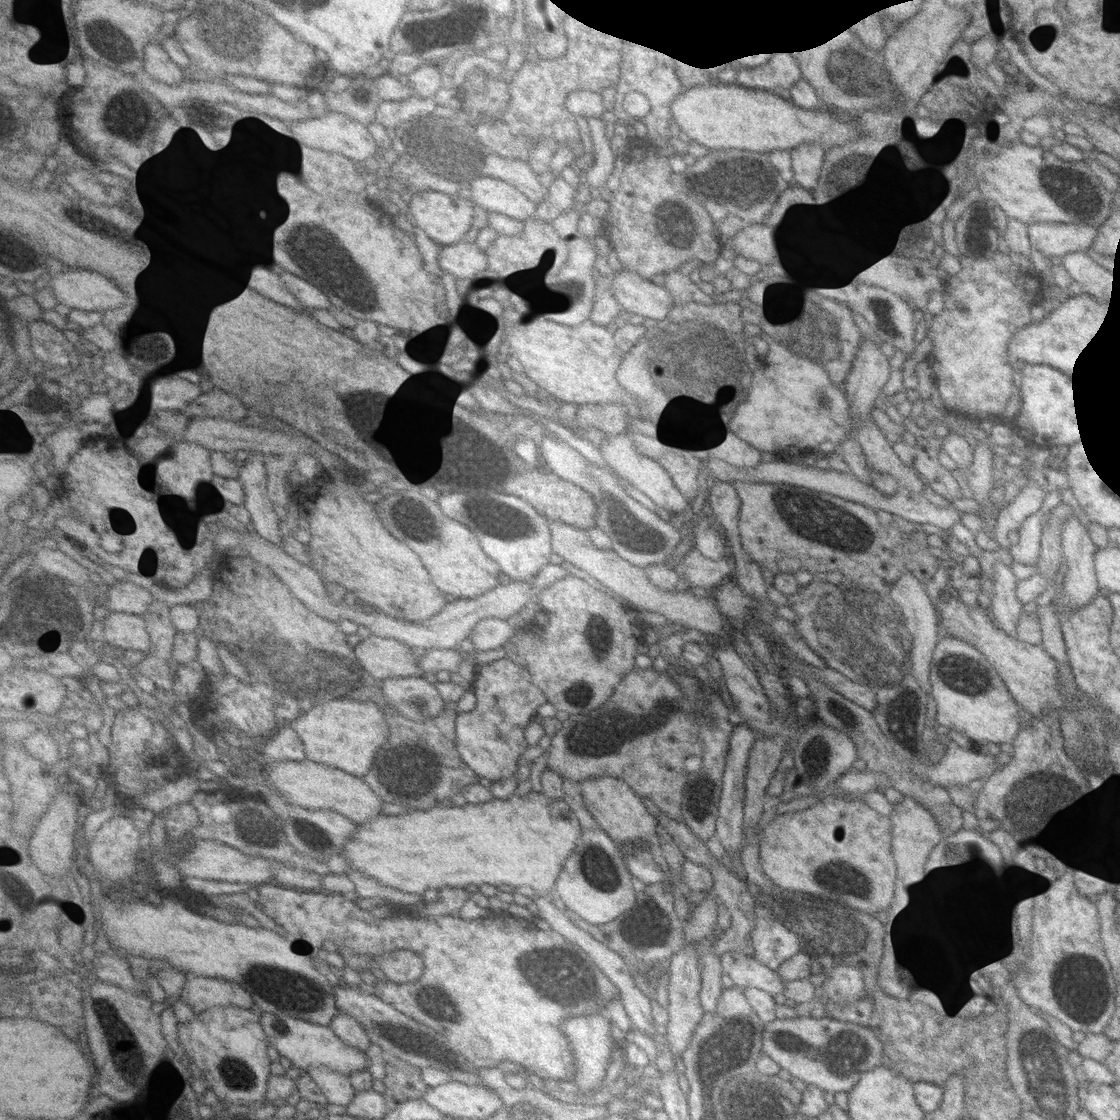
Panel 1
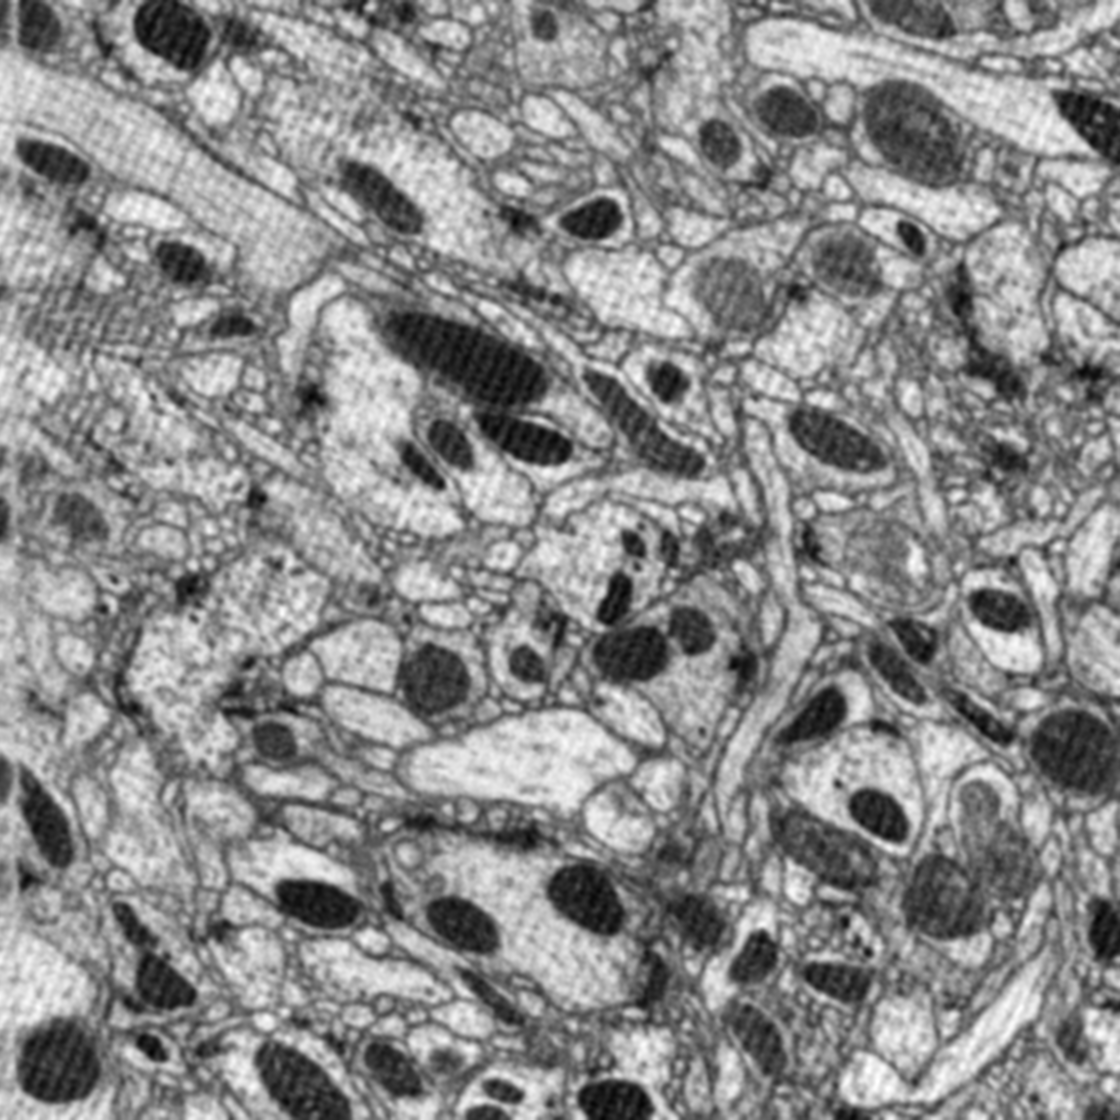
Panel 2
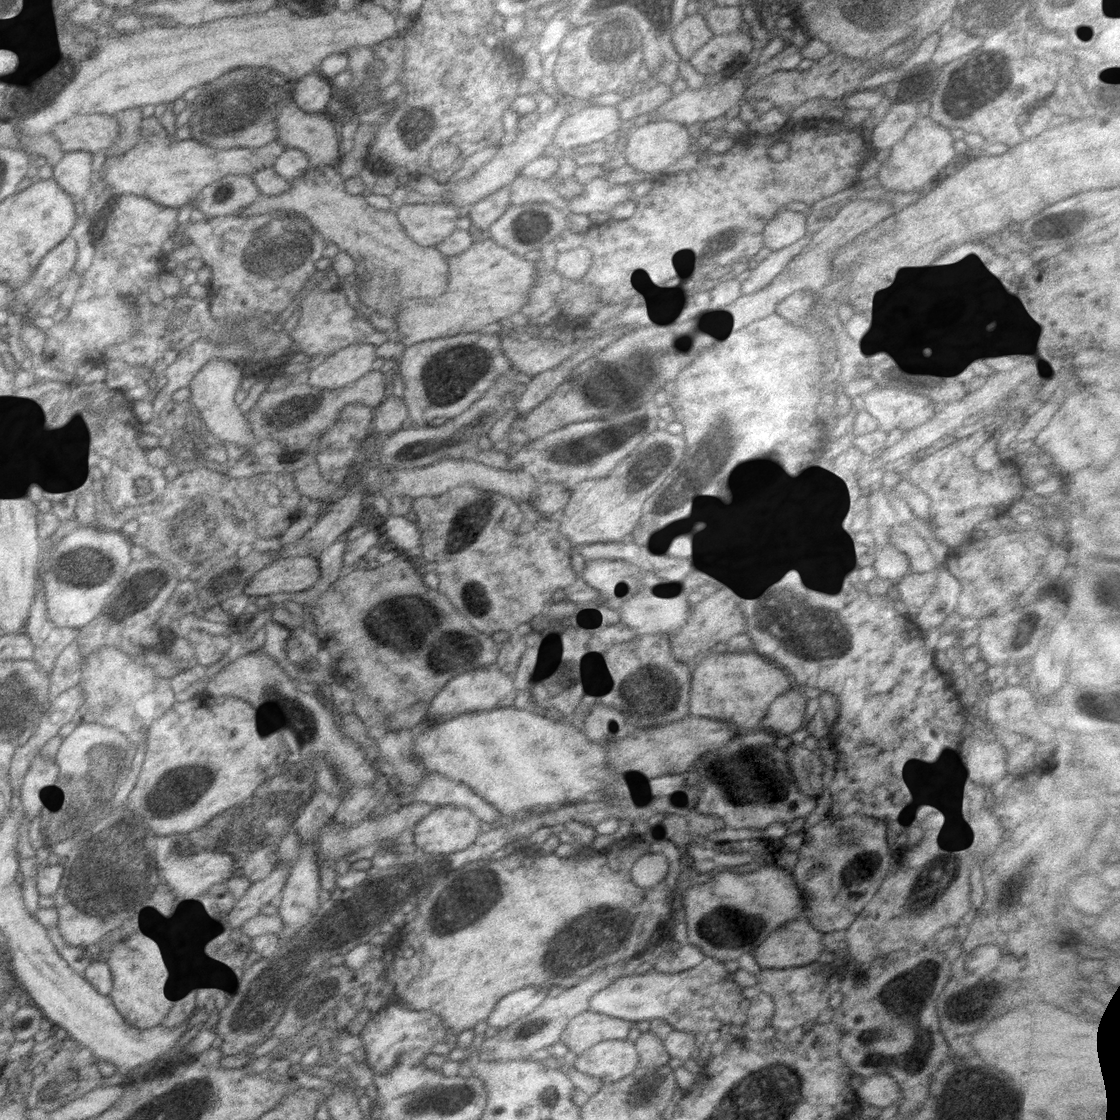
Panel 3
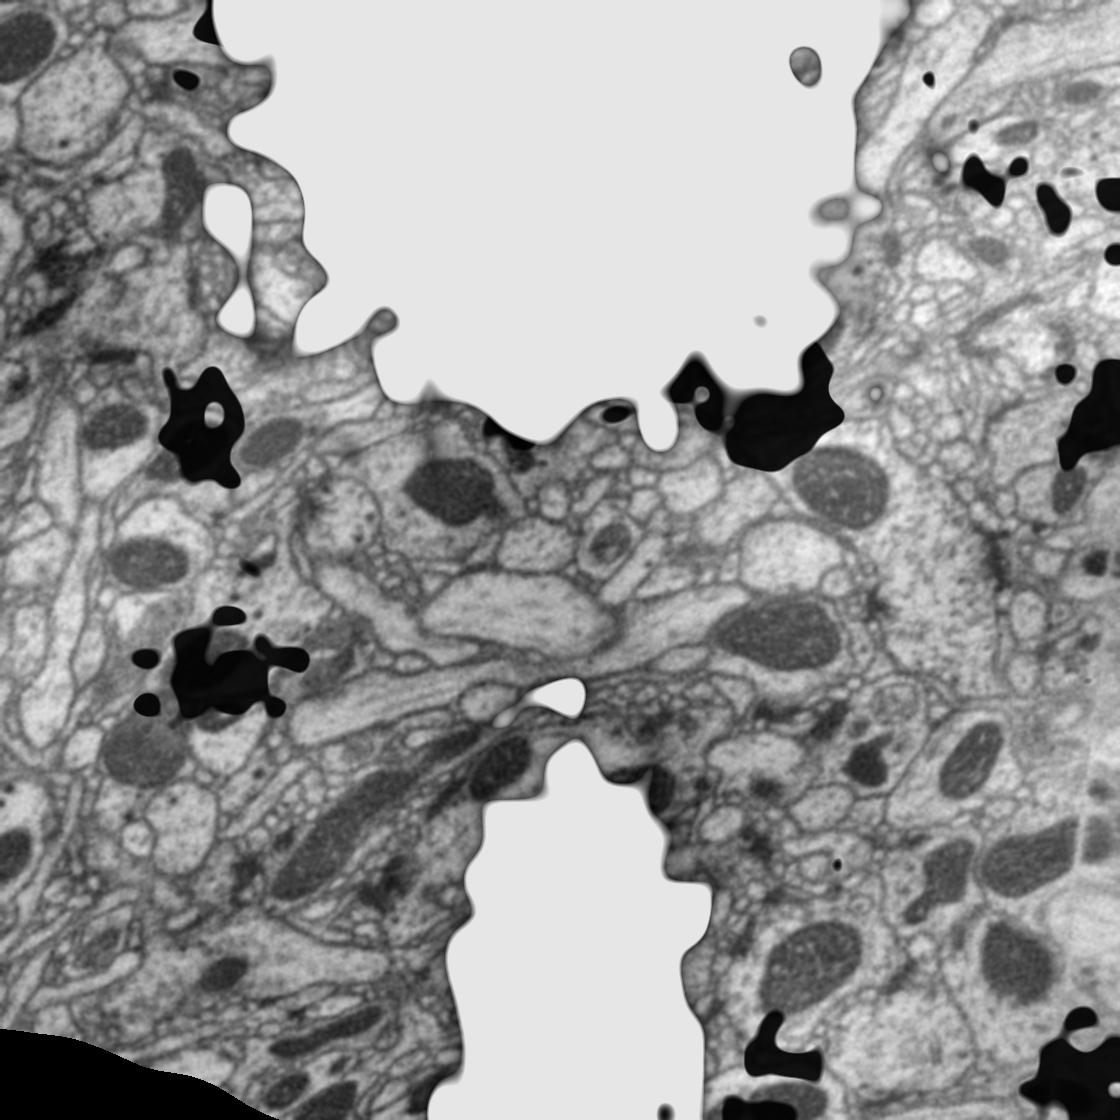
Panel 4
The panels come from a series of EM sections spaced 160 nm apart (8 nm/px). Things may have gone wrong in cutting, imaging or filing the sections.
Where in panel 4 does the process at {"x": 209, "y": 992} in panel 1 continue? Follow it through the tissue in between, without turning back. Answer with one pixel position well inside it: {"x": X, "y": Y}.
{"x": 818, "y": 809}

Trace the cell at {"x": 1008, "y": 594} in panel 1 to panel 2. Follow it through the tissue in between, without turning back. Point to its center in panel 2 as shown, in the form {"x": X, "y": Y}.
{"x": 1043, "y": 589}

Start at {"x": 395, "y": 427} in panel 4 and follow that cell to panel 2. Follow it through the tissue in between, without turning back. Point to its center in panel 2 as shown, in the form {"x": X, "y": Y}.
{"x": 830, "y": 602}

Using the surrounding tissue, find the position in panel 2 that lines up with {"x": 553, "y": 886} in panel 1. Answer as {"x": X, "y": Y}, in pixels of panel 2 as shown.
{"x": 577, "y": 809}

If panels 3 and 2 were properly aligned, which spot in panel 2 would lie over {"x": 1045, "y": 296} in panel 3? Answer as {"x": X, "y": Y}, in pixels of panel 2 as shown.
{"x": 80, "y": 238}

